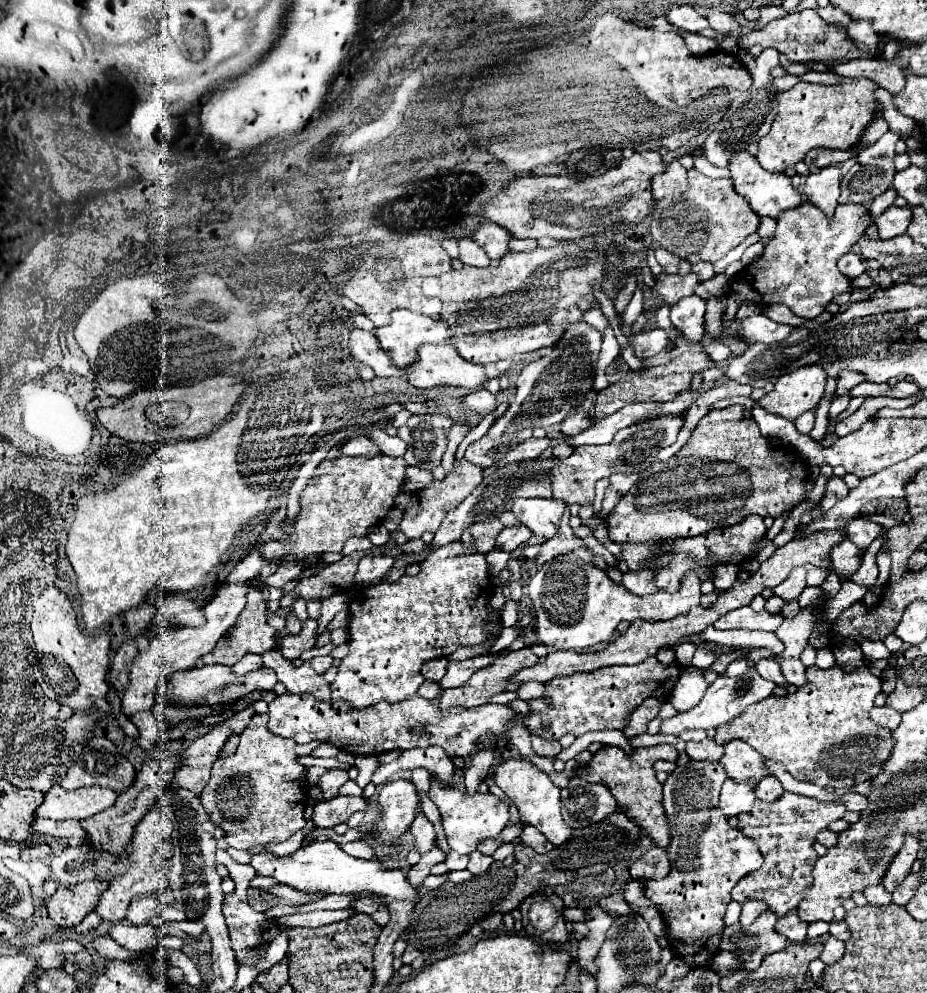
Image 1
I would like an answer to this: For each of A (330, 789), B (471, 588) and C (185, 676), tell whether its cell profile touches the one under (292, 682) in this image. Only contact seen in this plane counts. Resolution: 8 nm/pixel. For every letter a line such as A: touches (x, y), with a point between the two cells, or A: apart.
A: apart
B: touches (330, 692)
C: touches (275, 671)

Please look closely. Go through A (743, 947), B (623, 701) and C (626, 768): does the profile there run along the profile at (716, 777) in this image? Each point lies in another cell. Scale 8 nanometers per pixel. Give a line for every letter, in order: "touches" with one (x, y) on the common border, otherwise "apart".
A: touches (720, 939)
B: apart
C: touches (667, 823)

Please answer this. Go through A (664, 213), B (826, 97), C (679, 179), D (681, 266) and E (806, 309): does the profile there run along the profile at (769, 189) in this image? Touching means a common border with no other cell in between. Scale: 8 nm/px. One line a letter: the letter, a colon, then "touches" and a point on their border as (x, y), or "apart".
A: touches (744, 198)
B: touches (765, 168)
C: apart
D: apart
E: touches (790, 209)

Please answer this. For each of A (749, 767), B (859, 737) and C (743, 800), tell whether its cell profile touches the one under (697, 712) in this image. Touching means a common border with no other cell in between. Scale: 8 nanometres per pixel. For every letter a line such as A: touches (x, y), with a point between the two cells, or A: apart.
A: apart
B: touches (744, 710)
C: apart

